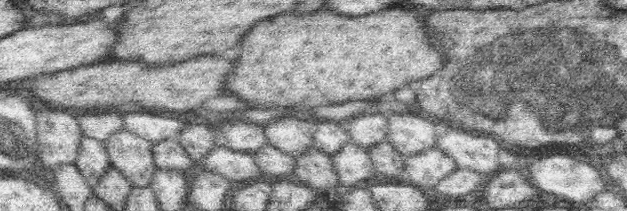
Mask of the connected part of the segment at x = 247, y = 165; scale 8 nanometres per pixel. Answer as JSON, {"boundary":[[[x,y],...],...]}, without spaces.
{"boundary":[[[215,144],[204,159],[204,168],[217,172],[228,180],[250,181],[263,179],[251,154],[233,151]]]}

